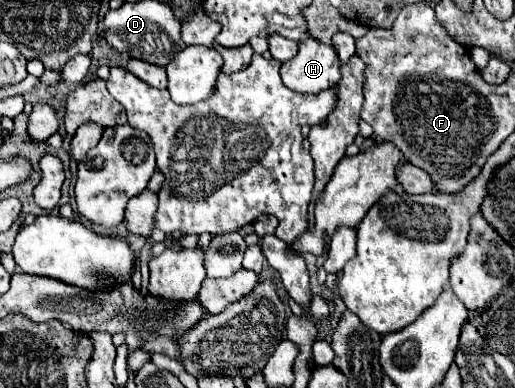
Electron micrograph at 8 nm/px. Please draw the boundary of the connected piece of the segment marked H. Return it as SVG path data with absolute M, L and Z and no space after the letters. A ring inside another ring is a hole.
M307 36L299 42L299 52L281 66L281 78L287 88L303 94L317 94L327 88L335 88L339 72L339 56L333 46L321 44Z

